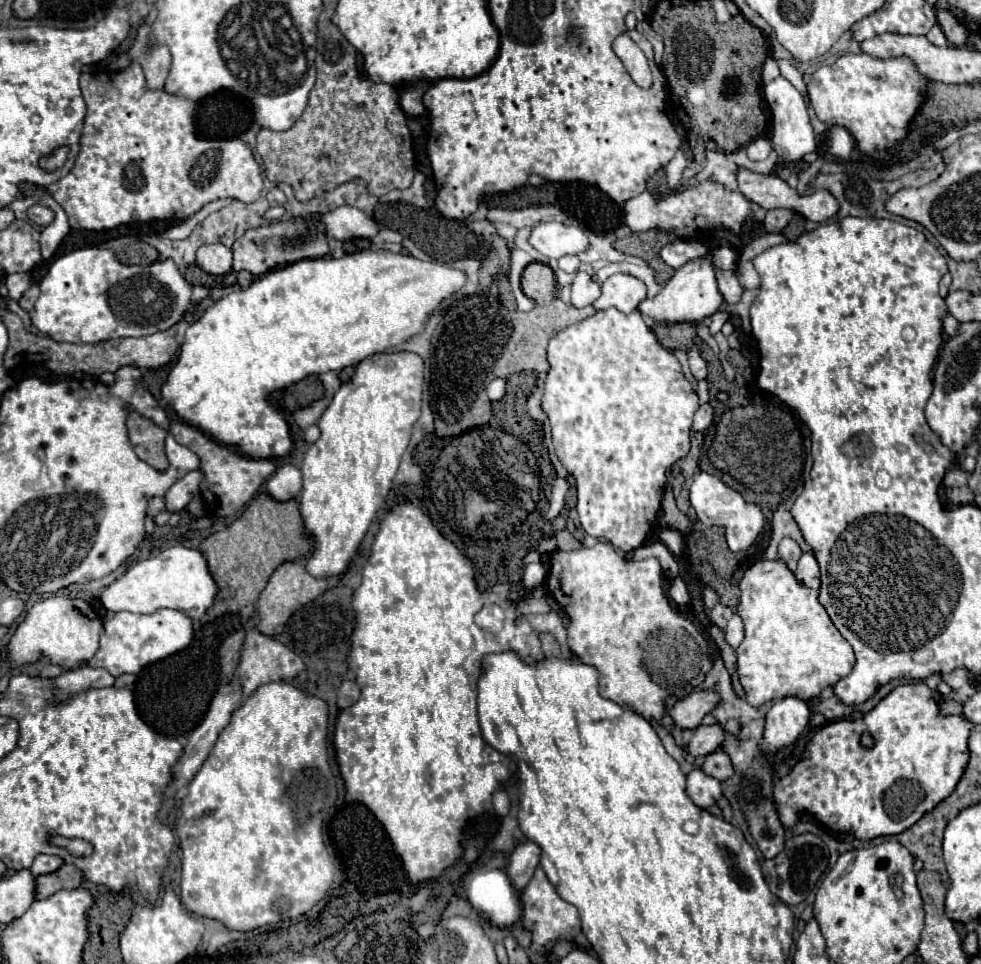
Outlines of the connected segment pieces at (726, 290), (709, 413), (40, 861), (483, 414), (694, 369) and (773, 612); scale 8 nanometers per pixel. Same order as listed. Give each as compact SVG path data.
M713 266L713 268L715 268L717 286L719 286L719 292L723 294L723 300L725 300L727 304L739 302L743 288L741 288L737 276L735 276L731 270L723 270L723 272L721 272L721 268L717 268L717 266Z
M709 404L699 406L699 410L695 412L695 418L693 418L693 430L695 432L705 430L711 422L713 422L713 408Z
M39 854L33 864L29 866L29 872L33 876L39 876L39 874L51 874L55 872L59 866L63 864L63 860L59 856L47 856L47 854Z
M533 262L531 266L527 266L523 272L523 288L527 298L535 302L535 308L531 312L509 312L507 308L501 306L497 296L475 294L459 302L459 306L453 308L451 312L447 312L445 322L441 320L437 330L433 332L431 336L431 408L435 414L435 436L439 438L459 436L469 428L487 424L491 418L491 402L485 394L485 386L495 378L509 378L511 374L525 372L525 370L547 372L549 370L547 342L551 340L551 336L597 312L593 306L577 310L561 302L555 296L555 274L547 264Z
M689 356L689 368L691 368L691 374L693 378L699 382L699 380L705 380L707 376L707 366L705 362L701 360L701 356Z
M781 560L755 562L745 572L739 590L741 598L737 614L745 622L745 640L737 648L739 656L737 666L739 666L739 680L745 688L745 696L751 706L761 706L765 702L781 700L785 696L799 696L803 700L811 700L819 696L823 688L829 688L831 684L841 680L841 676L847 676L851 672L855 664L853 648L849 648L849 642L837 632L825 608L821 608L817 592L799 584L793 572L785 566L785 562Z

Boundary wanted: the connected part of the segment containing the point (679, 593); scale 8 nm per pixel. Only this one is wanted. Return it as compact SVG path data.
M675 578L671 588L669 588L669 596L677 602L677 604L687 604L691 600L689 596L689 590L687 590L687 584L683 582L683 578Z

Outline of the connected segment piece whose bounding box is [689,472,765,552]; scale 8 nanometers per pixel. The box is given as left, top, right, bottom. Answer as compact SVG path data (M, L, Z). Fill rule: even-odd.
M699 472L693 480L693 486L689 490L691 496L691 506L697 512L697 518L705 524L705 526L723 526L725 534L727 534L727 542L731 552L743 552L747 548L751 548L757 540L757 536L761 534L763 526L765 526L765 516L761 512L761 508L757 504L747 504L745 498L729 488L727 484L723 484L717 476L711 476L707 472ZM743 514L747 514L747 520L743 520ZM753 534L753 538L749 538Z

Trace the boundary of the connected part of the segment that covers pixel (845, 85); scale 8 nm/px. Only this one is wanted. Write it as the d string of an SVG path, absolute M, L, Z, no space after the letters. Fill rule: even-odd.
M843 54L835 64L821 66L811 76L807 92L811 86L811 106L821 122L847 128L861 152L877 160L887 160L895 150L895 142L907 136L921 80L927 78L913 68L909 58L877 60L869 54Z

